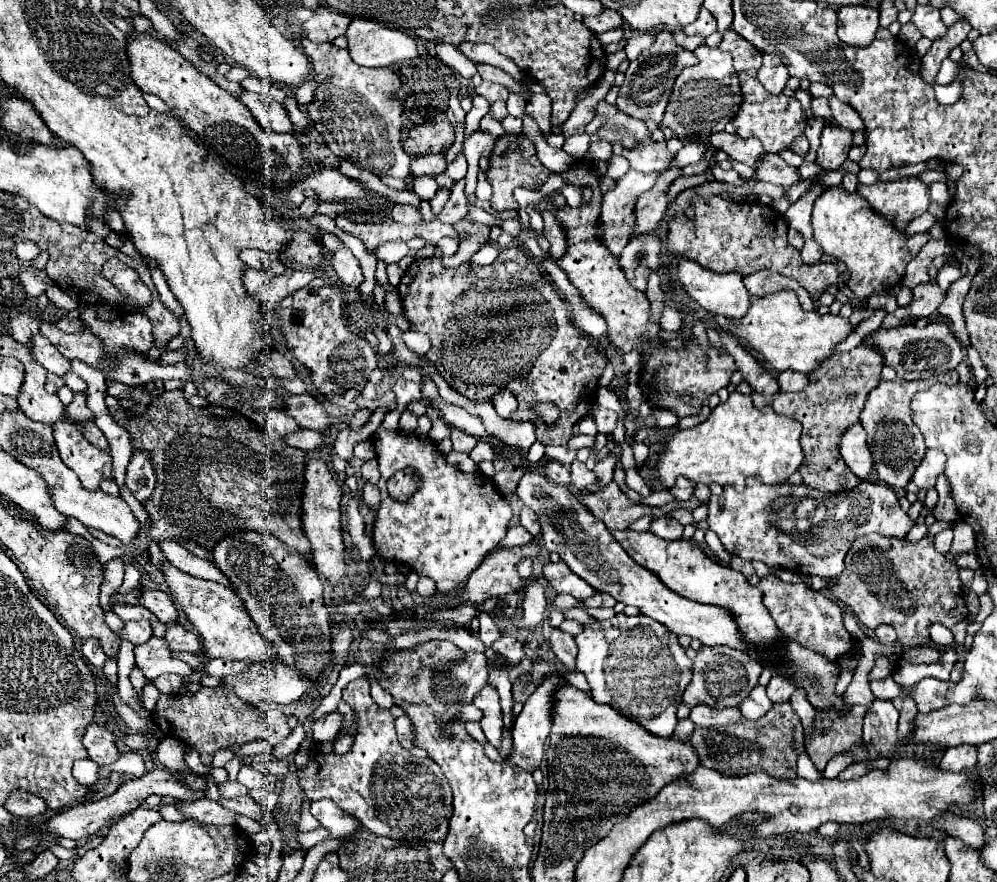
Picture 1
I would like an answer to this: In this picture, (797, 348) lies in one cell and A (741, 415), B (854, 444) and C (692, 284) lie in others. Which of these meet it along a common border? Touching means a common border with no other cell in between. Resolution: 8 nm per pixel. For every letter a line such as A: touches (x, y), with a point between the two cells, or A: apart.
A: apart
B: apart
C: touches (732, 317)

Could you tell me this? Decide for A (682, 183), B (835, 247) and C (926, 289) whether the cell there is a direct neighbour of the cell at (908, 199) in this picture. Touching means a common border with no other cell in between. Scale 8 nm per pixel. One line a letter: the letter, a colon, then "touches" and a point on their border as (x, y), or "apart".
A: apart
B: touches (879, 212)
C: apart

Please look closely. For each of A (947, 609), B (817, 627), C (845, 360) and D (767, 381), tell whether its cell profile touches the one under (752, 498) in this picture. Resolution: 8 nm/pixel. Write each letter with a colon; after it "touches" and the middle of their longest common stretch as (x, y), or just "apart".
A: touches (862, 535)
B: touches (742, 557)
C: touches (831, 492)
D: apart

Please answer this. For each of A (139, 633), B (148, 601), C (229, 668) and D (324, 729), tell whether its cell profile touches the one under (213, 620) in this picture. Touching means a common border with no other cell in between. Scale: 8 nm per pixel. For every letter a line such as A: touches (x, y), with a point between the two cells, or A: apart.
A: apart
B: touches (173, 600)
C: touches (231, 660)
D: apart

